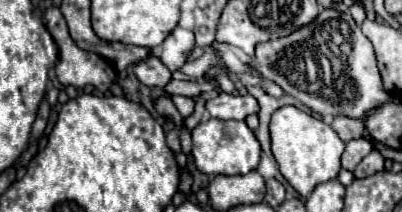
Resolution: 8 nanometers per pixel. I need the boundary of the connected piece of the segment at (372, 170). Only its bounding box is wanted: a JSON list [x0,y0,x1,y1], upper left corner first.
[353,151,385,179]

